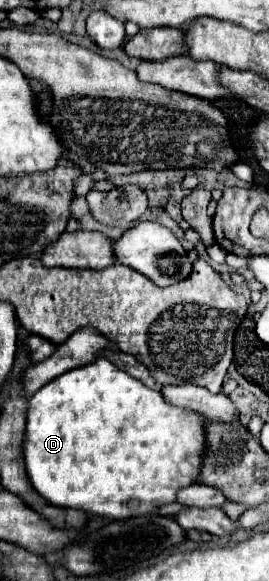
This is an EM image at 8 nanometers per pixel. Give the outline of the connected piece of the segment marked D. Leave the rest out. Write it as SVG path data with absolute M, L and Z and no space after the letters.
M106 358L74 368L44 388L28 402L24 438L26 470L32 486L50 504L76 508L112 520L152 514L162 504L176 502L176 492L196 482L206 450L206 416L190 408L174 406L156 390L118 370Z

